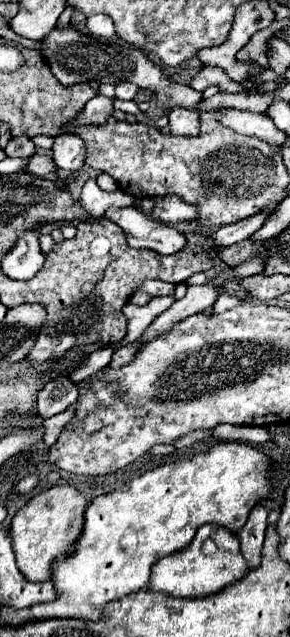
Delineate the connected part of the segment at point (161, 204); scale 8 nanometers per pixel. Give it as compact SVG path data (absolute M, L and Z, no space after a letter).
M164 195L164 197L156 199L152 217L158 221L164 221L164 223L194 221L198 217L198 207L182 201L178 195Z

